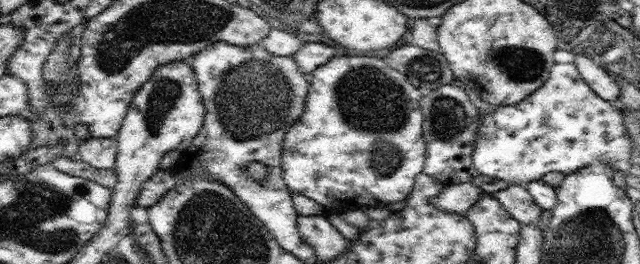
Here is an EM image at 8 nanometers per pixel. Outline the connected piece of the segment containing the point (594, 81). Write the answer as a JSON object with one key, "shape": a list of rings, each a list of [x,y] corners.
{"shape":[[[588,56],[575,57],[575,66],[582,79],[587,82],[587,85],[600,97],[602,100],[613,103],[619,100],[621,93],[620,87],[616,80],[606,72],[605,68],[595,64]]]}

